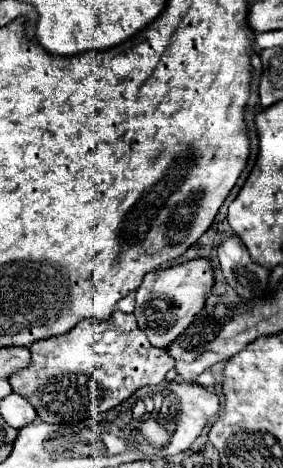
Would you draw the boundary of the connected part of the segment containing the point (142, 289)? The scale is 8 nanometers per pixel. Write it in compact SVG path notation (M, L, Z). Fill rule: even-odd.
M189 260L179 266L159 268L143 278L143 284L135 292L135 316L139 328L147 334L149 342L159 348L171 346L203 310L205 296L213 286L213 272L207 260Z

